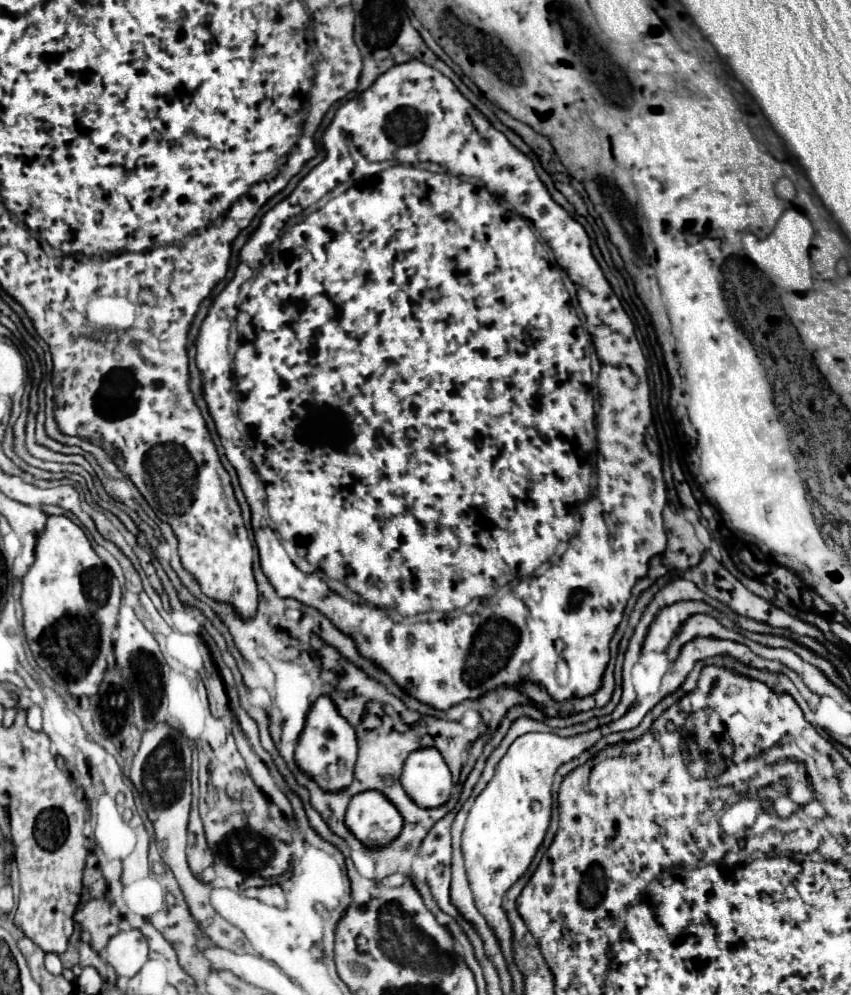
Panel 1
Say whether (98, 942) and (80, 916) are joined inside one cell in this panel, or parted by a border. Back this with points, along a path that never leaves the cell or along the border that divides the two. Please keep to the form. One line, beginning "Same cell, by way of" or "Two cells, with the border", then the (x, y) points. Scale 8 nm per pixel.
Same cell, by way of (98, 939)

